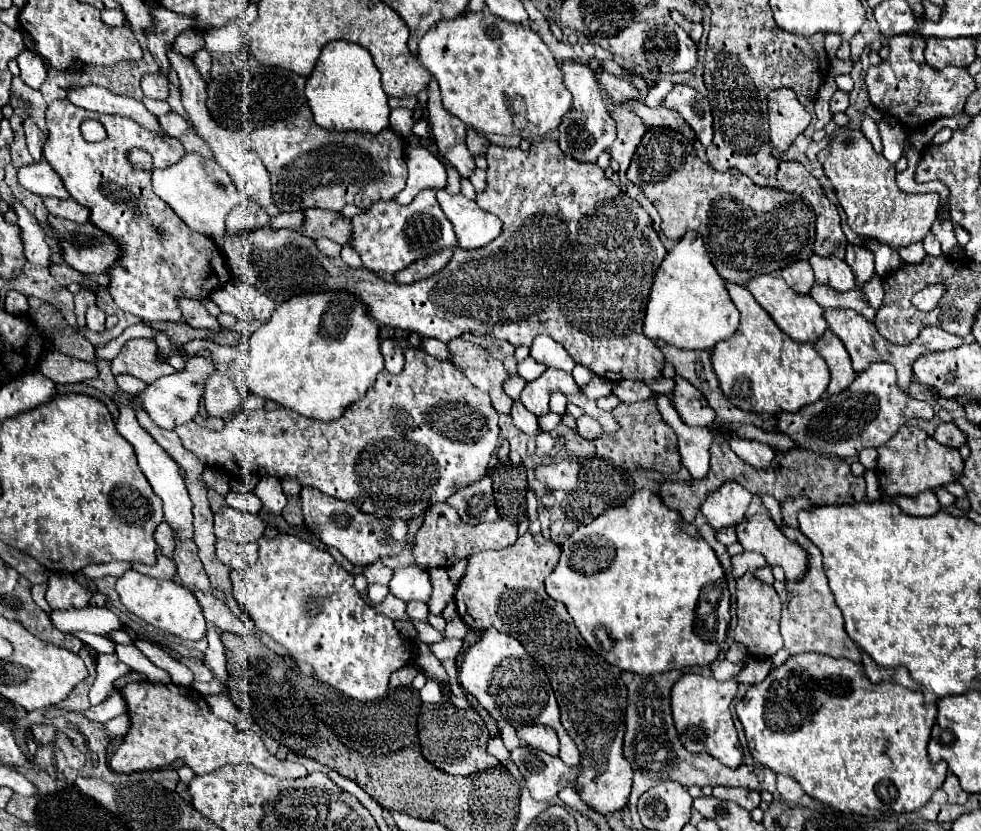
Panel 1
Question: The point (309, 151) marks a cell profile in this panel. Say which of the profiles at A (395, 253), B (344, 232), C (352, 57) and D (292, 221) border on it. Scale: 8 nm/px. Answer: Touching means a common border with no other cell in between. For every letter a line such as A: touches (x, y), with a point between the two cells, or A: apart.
A: touches (378, 201)
B: touches (322, 208)
C: touches (324, 127)
D: touches (290, 211)

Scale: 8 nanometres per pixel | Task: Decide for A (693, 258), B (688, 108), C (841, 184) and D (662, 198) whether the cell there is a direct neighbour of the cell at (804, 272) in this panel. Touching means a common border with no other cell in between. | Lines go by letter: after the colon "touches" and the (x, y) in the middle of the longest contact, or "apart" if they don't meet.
A: apart
B: apart
C: apart
D: touches (792, 263)

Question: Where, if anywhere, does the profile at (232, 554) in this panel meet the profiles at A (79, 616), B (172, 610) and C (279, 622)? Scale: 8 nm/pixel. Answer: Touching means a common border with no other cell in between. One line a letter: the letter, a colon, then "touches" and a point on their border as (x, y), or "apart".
A: apart
B: apart
C: touches (253, 564)

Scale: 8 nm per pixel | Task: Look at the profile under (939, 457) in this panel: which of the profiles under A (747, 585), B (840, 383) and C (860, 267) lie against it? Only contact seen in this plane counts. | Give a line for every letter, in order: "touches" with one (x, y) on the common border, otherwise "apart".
A: apart
B: apart
C: apart

